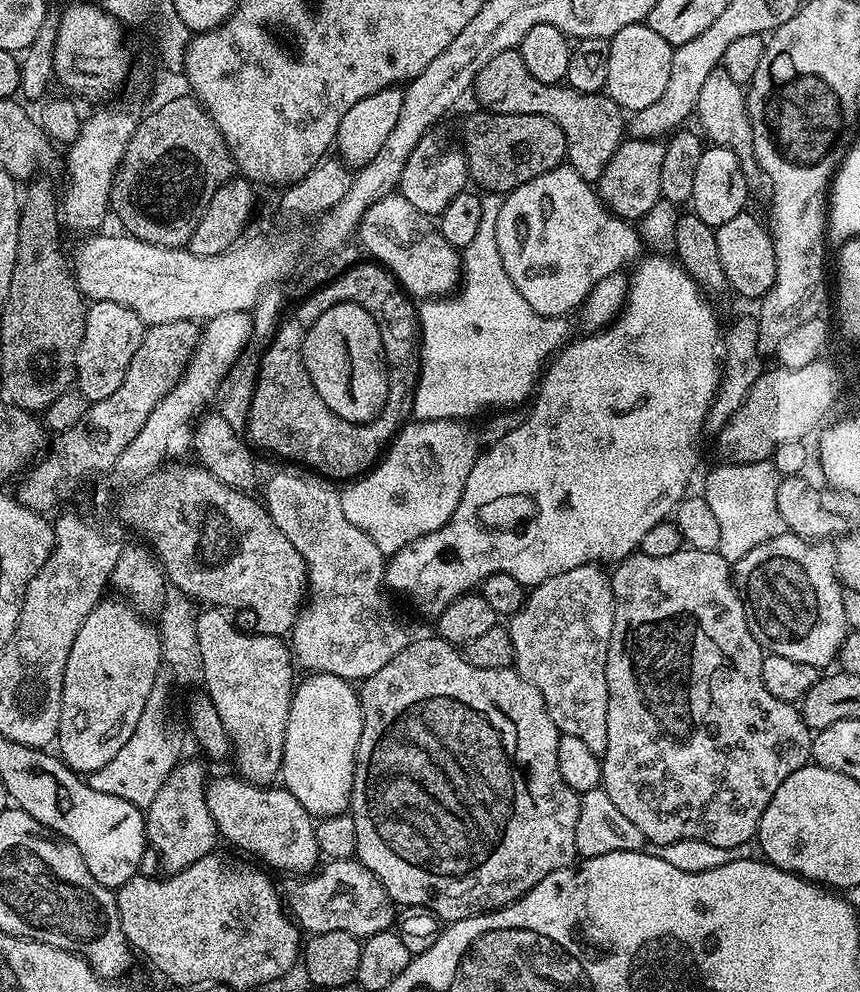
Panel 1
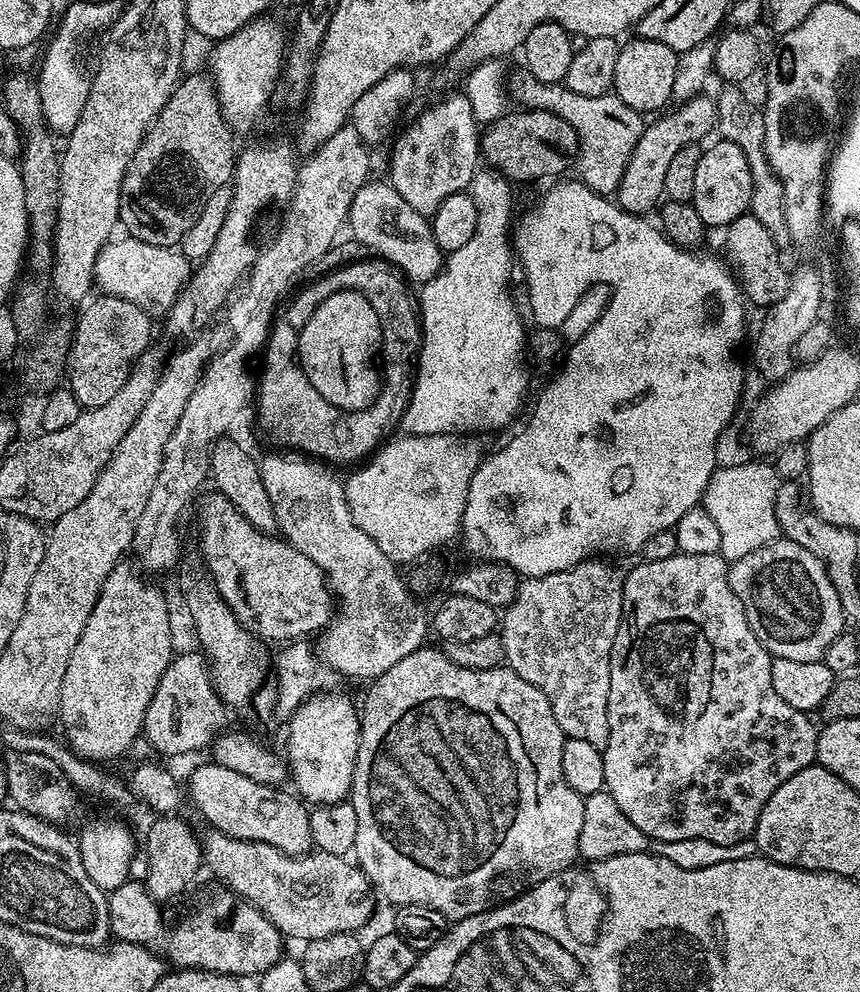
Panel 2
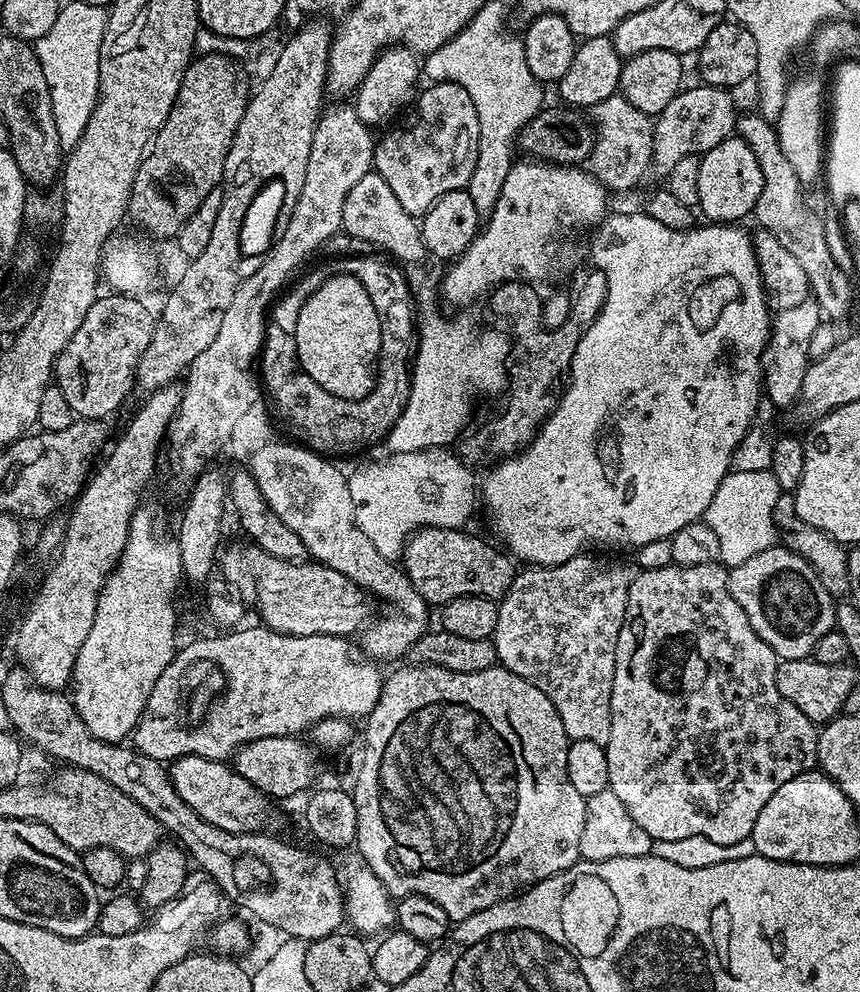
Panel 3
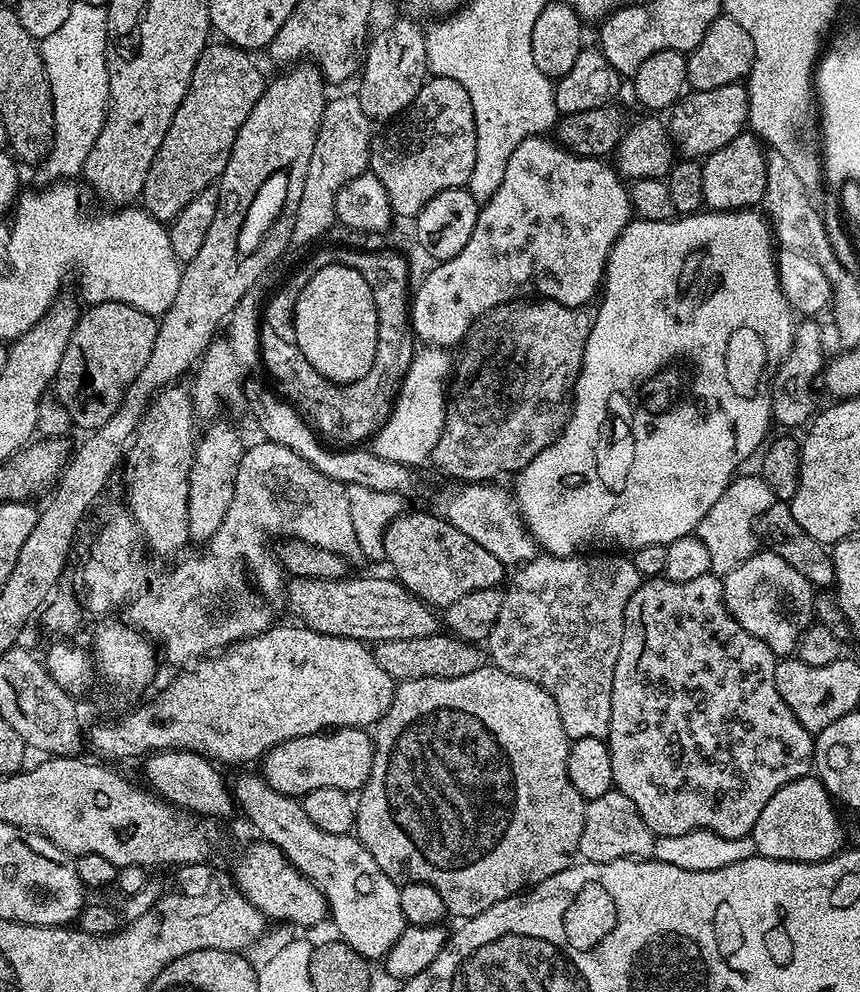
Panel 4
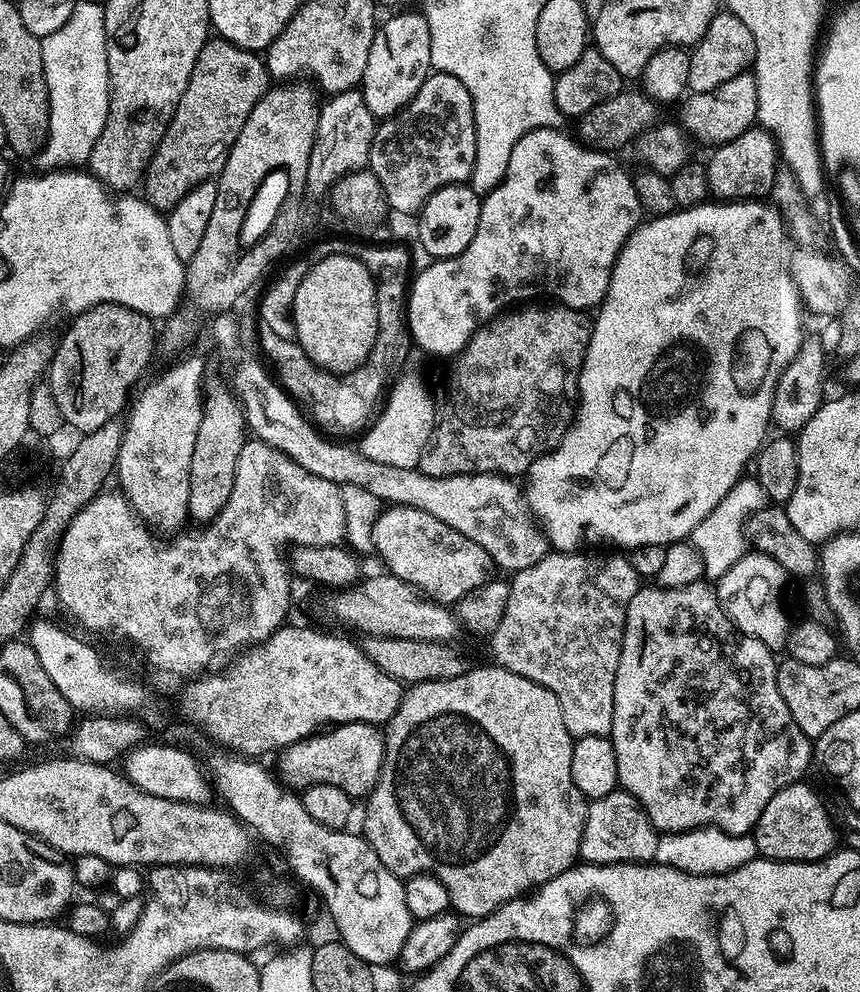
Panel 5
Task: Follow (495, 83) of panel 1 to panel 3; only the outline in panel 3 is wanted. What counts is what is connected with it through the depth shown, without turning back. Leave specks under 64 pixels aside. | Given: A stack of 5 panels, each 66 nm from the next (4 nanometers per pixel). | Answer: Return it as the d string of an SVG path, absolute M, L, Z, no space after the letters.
M623 94L606 98L590 109L590 120L596 130L596 145L586 161L587 171L602 182L609 193L628 192L640 184L652 167L655 127L653 117L642 114Z

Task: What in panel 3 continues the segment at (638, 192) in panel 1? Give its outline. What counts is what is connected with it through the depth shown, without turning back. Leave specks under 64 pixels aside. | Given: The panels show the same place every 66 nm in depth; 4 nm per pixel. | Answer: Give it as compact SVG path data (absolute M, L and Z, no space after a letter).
M699 86L700 88L685 87L670 102L670 106L666 106L666 110L655 117L654 127L654 150L652 151L652 167L653 173L657 172L660 178L667 177L670 170L674 170L674 165L682 158L687 156L703 156L705 152L714 150L714 146L718 146L718 142L722 142L727 136L736 132L736 121L738 119L738 111L736 112L736 104L732 101L733 93L726 88L713 88L711 86Z

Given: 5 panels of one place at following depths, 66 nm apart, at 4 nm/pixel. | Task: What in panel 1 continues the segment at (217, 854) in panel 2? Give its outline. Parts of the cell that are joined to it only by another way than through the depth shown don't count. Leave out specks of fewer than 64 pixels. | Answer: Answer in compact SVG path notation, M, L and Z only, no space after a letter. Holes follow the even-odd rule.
M328 860L319 870L301 875L291 885L281 883L286 908L305 933L342 930L357 938L367 938L389 931L394 924L394 905L382 882L359 860ZM324 868L324 869L323 869ZM288 894L288 896L287 896ZM393 911L393 912L392 912Z

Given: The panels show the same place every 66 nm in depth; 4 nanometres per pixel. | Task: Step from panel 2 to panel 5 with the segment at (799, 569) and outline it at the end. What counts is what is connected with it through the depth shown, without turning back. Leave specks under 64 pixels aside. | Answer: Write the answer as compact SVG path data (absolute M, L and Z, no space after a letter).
M748 550L742 558L738 558L738 562L734 562L734 566L730 566L730 570L726 570L726 574L722 574L720 580L715 581L714 591L724 607L724 612L731 618L738 631L746 636L758 638L758 642L762 642L767 648L779 650L788 643L790 627L790 619L788 620L787 614L784 613L784 604L780 601L780 595L784 592L784 580L786 581L786 573L782 566L778 566L778 562L774 562L774 558L755 550Z

